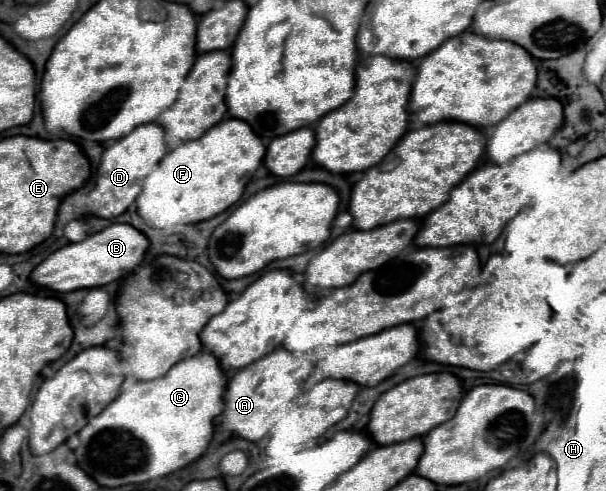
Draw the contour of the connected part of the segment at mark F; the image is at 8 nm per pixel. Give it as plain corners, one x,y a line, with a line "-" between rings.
226,118
220,124
216,124
214,128
210,128
202,138
168,142
168,146
170,146
170,154
166,154
162,160
158,160
158,164
154,164
154,168
150,168
148,174
144,172
144,176
148,176
148,178
144,180
144,186
136,198
138,214
152,228
170,228
176,224
202,222
202,220
208,220
208,218
224,212
226,208
230,208
232,204
236,204
242,198
248,180
260,168
260,164
266,156
266,146
262,144
262,140
254,134
250,124
246,124
240,118

